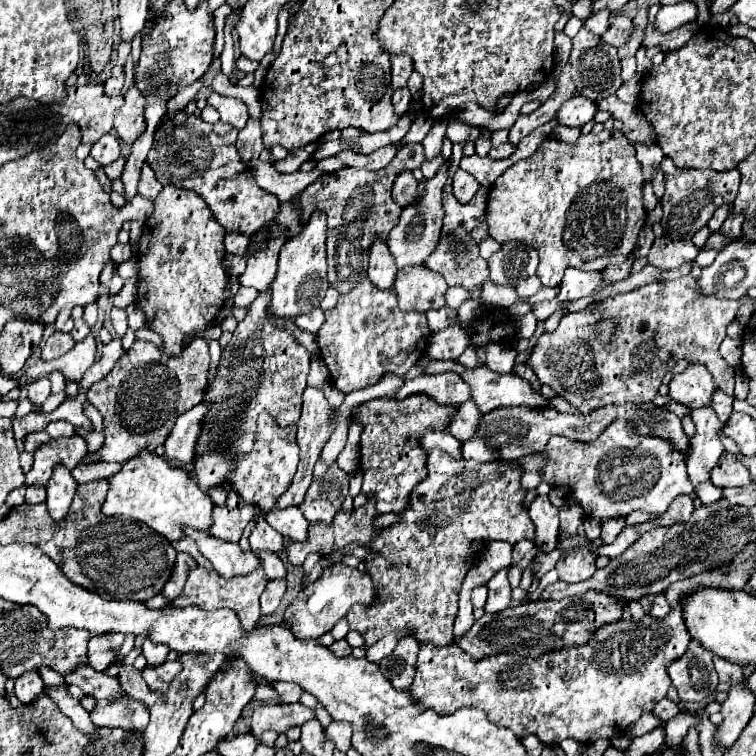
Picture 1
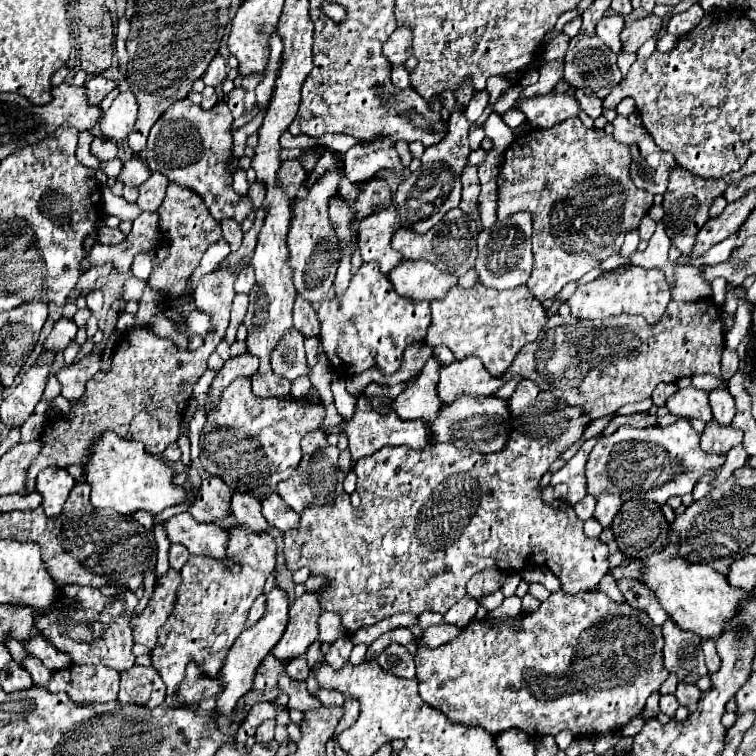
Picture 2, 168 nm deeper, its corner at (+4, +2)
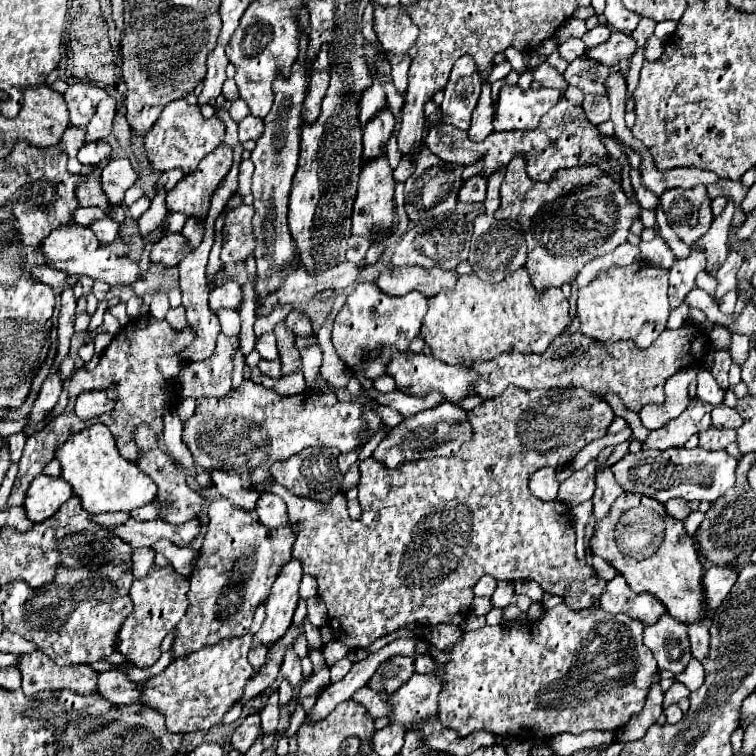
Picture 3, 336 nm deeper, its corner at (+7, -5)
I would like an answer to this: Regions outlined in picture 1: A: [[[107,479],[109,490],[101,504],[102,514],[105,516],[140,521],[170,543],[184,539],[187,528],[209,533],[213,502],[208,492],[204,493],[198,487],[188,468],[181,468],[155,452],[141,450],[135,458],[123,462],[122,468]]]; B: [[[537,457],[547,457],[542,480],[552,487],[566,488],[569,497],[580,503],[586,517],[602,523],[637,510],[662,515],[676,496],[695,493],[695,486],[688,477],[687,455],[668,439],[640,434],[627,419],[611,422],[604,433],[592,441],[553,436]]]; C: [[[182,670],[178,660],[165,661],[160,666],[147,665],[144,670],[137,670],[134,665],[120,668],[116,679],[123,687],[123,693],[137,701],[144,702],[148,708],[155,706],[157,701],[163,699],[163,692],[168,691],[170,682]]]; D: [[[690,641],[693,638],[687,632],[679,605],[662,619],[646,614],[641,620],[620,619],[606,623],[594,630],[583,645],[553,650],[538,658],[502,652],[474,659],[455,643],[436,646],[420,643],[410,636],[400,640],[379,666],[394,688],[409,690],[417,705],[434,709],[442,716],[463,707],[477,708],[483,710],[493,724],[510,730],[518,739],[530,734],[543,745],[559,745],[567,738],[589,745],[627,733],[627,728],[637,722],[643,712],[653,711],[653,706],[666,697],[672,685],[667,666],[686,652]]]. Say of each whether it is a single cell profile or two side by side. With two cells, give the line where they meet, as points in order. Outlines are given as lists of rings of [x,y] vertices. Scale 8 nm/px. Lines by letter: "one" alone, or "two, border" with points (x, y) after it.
A: one
B: one
C: two, border (141, 670), (141, 675), (147, 687), (150, 690), (159, 690), (162, 693)
D: two, border (421, 643), (416, 655), (414, 676), (412, 683), (408, 687), (409, 689)

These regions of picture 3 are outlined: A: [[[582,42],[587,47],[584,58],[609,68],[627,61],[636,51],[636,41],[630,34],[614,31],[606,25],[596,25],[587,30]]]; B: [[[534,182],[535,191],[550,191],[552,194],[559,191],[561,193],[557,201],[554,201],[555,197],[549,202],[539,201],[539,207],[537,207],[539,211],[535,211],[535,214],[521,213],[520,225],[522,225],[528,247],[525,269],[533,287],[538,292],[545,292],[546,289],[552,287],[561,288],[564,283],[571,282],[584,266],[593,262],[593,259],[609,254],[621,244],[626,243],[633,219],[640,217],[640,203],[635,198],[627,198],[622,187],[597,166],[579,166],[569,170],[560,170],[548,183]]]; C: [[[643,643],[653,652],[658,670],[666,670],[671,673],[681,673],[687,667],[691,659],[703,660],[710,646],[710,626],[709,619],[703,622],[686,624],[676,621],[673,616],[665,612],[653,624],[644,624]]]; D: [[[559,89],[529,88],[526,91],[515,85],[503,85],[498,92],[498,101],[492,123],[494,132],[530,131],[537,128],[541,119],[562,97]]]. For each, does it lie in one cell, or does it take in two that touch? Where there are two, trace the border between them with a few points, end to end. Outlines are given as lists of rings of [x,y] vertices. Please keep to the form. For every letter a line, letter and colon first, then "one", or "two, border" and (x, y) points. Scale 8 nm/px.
A: two, border (612, 30), (608, 37), (597, 46), (587, 48)
B: one
C: two, border (688, 624), (687, 638), (692, 655)
D: one

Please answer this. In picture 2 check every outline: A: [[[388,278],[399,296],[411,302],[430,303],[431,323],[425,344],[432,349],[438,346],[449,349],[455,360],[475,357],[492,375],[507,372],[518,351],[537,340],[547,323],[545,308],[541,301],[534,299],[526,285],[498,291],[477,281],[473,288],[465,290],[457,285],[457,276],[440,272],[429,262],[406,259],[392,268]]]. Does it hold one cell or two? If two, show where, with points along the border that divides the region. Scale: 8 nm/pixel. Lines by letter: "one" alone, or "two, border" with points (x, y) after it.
A: two, border (456, 285), (442, 299), (437, 299), (430, 303)

